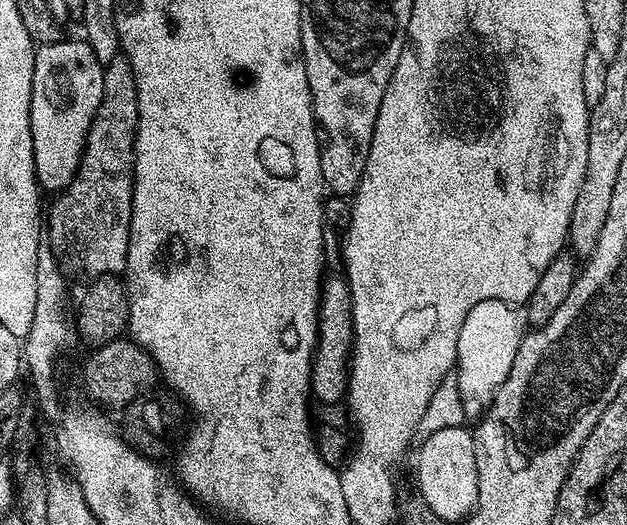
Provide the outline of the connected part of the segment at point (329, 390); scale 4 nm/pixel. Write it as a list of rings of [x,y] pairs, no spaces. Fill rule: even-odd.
[[[327,275],[322,281],[322,296],[318,299],[318,344],[310,367],[310,390],[315,401],[334,404],[346,396],[348,365],[354,346],[352,326],[352,294],[345,275]]]

